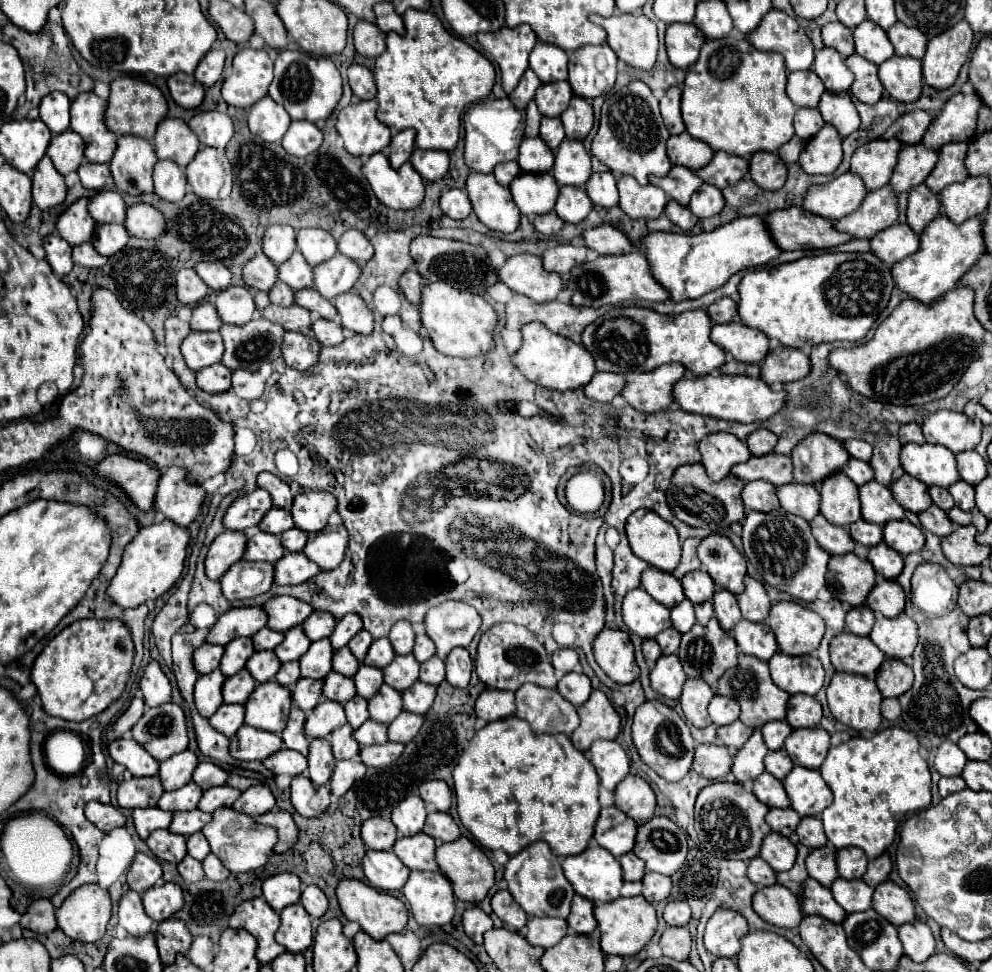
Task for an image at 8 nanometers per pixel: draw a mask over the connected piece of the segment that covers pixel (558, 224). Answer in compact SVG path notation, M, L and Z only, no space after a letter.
M547 212L547 214L535 216L533 226L535 226L541 234L545 234L545 236L553 236L553 234L559 234L559 232L561 232L563 220L561 220L555 212Z

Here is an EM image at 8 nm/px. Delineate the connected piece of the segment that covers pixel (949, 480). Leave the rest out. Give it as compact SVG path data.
M905 444L901 450L901 466L927 486L949 488L959 480L955 454L945 446Z

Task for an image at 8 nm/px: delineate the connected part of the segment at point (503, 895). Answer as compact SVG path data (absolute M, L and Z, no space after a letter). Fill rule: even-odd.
M507 890L495 892L495 896L491 898L491 906L493 906L493 912L497 914L497 918L503 920L513 930L525 928L527 914L523 912L523 908L513 900L513 896Z

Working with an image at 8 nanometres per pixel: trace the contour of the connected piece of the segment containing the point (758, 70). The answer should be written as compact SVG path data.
M723 38L707 40L701 48L699 60L687 70L683 98L681 98L681 116L685 128L697 140L707 142L715 152L723 150L735 156L751 156L755 152L777 152L787 140L793 138L793 114L795 104L785 94L787 70L783 56L779 52L761 52L753 48L745 38Z

